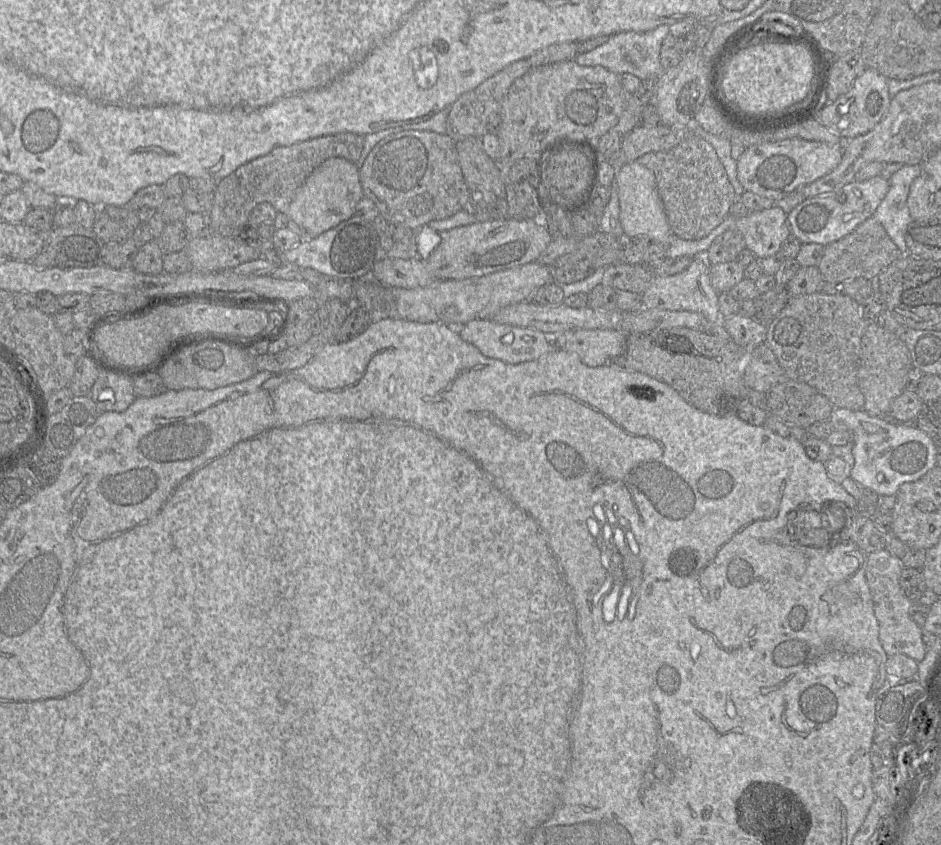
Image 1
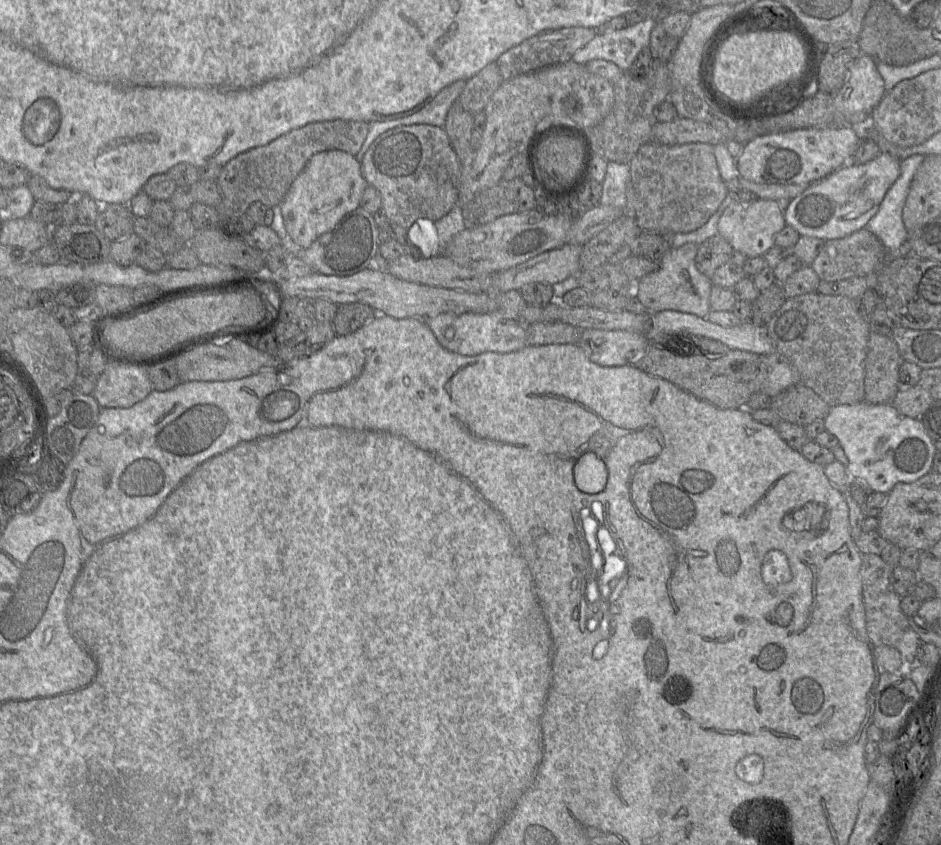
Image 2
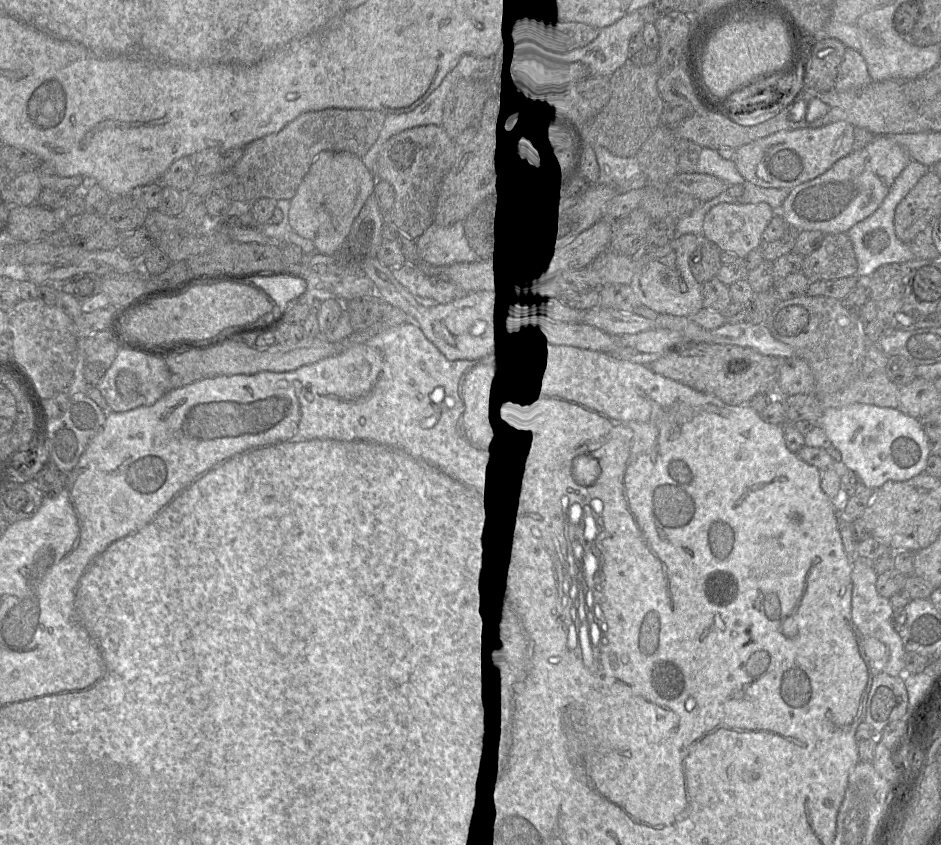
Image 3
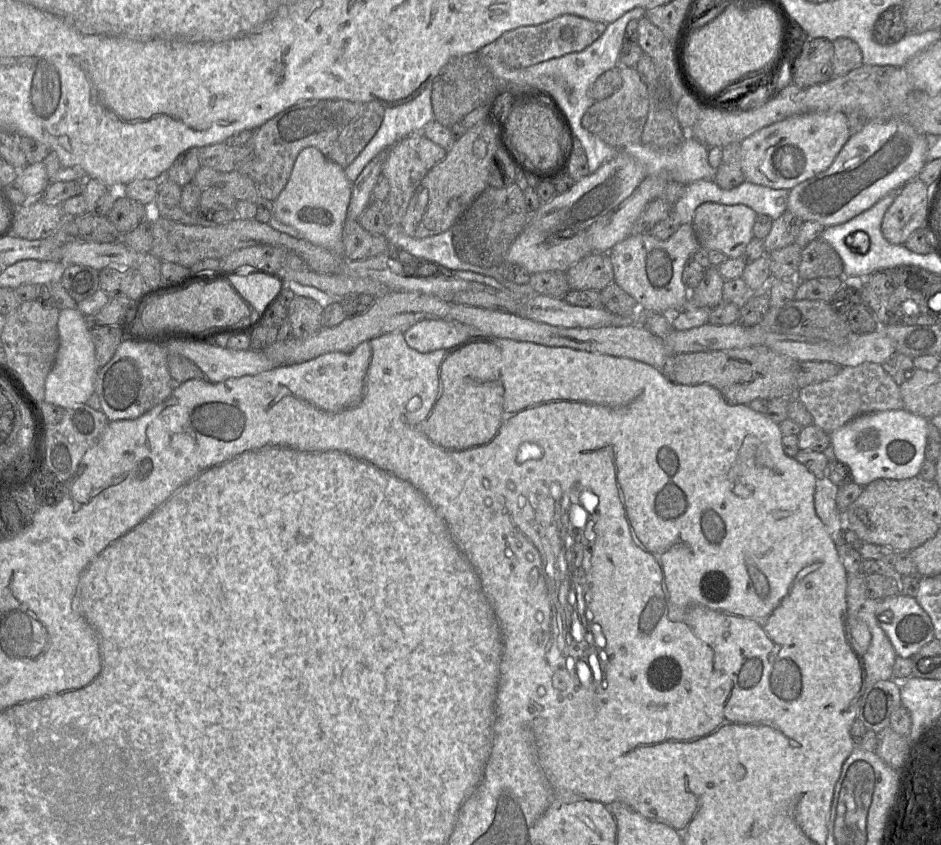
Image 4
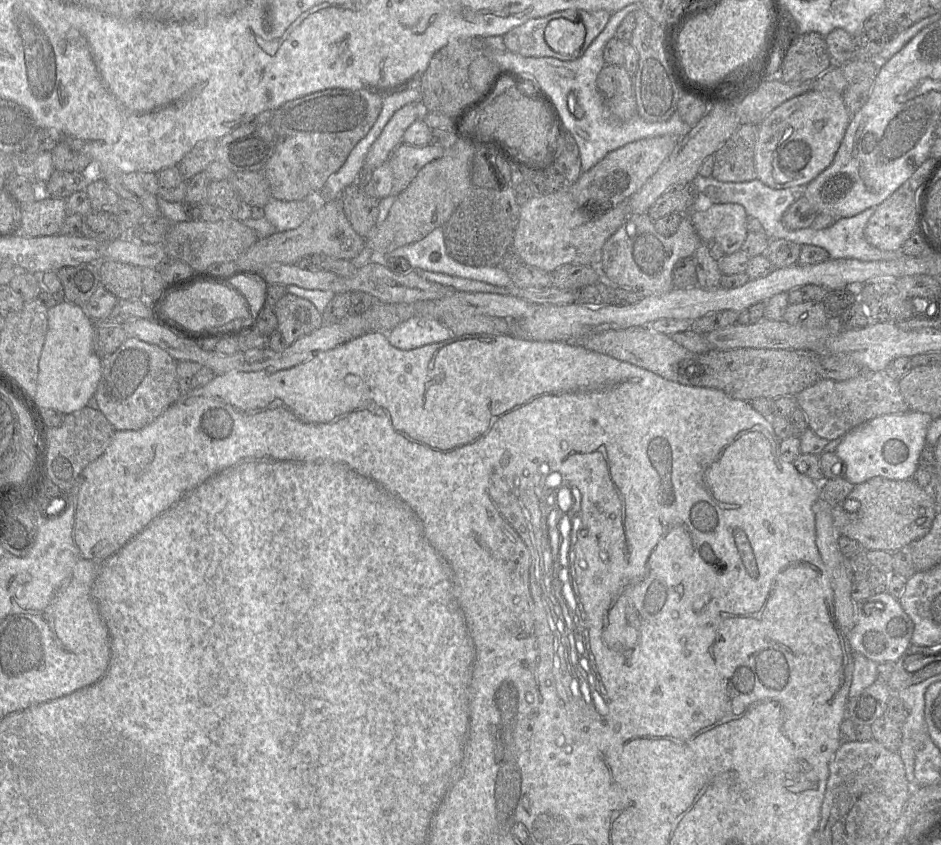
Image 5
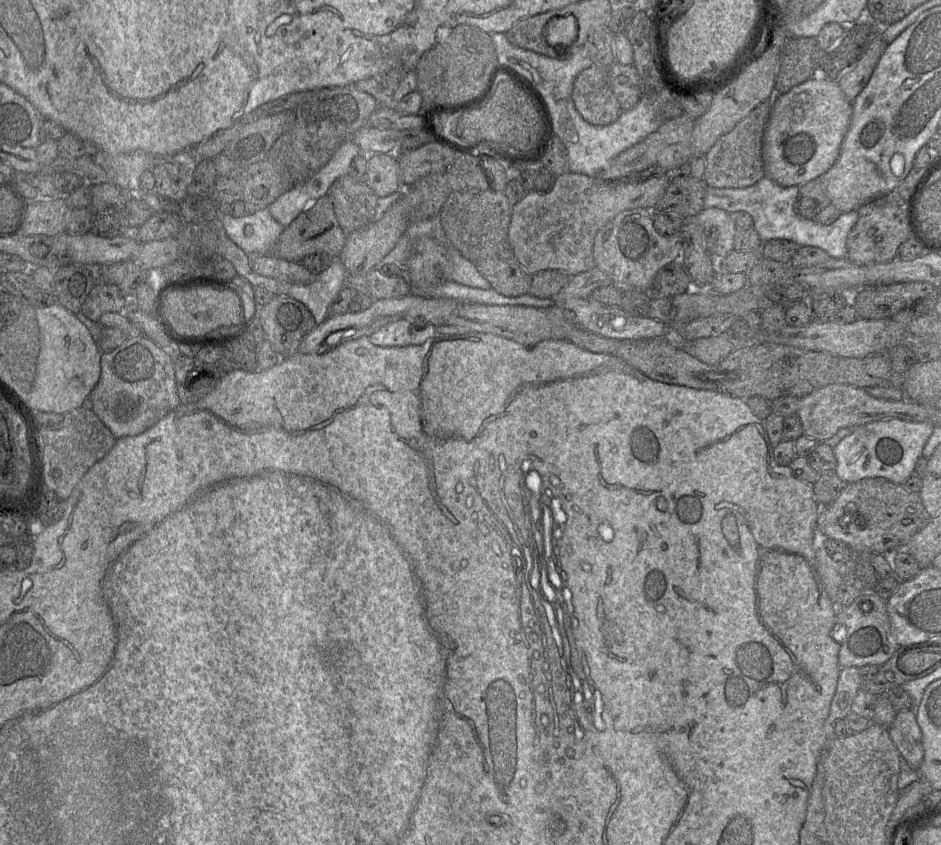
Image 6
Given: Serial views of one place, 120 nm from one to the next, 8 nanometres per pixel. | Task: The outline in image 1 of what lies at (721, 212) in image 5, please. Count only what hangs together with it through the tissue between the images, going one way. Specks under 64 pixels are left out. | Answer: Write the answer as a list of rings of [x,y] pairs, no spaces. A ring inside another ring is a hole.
[[[777,205],[737,218],[734,228],[741,232],[746,248],[759,260],[778,253],[791,234],[787,214]]]

